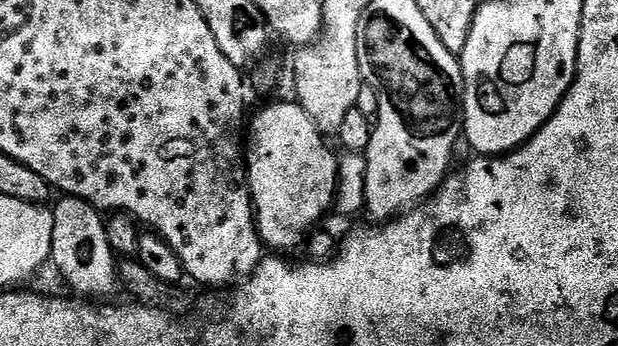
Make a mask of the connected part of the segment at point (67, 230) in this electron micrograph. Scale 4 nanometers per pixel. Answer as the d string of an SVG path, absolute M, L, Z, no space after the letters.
M75 196L60 197L51 213L53 220L53 242L51 243L52 265L55 264L64 280L83 298L95 298L91 296L111 296L119 290L119 279L117 271L117 258L108 241L107 229L102 213L87 204L83 199Z

